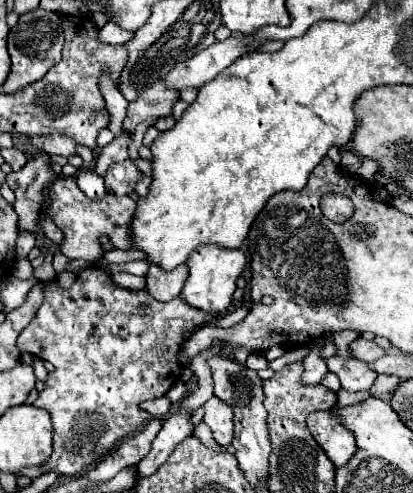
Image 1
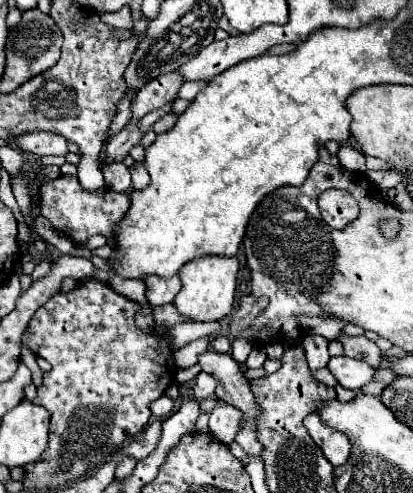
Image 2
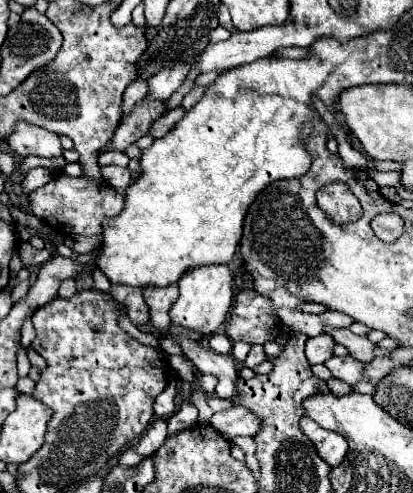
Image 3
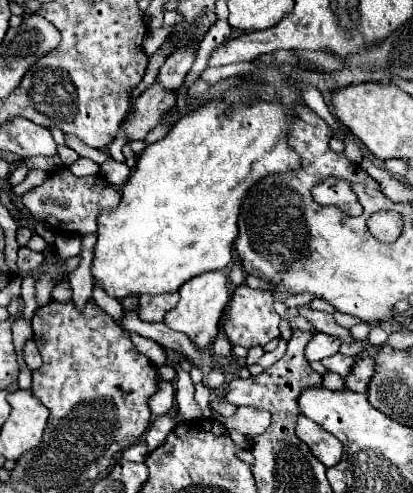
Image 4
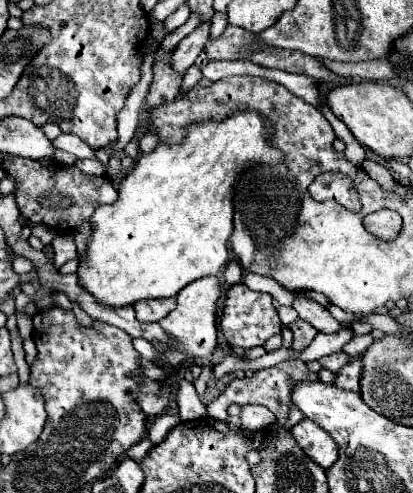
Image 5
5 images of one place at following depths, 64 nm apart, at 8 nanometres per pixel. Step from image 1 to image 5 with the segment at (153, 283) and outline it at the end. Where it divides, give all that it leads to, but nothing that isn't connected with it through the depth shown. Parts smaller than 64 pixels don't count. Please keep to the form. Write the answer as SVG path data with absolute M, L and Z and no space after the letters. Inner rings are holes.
M152 298L134 304L136 318L140 322L158 322L174 308L176 308L176 298Z

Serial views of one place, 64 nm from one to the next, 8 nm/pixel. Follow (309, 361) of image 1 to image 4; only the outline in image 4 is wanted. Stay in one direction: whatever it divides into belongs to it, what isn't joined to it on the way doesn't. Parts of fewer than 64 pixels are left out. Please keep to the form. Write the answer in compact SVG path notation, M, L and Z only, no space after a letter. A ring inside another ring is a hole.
M316 332L314 338L308 342L308 346L305 349L305 357L308 362L314 362L314 360L322 360L326 356L334 356L340 348L340 340L336 340L334 336L328 336L328 334L320 334Z

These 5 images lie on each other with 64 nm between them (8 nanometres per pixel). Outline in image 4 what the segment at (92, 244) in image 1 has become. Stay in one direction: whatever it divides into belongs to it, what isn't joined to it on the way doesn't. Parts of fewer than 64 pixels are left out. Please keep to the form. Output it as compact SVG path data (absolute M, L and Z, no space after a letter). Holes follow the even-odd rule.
M62 168L56 174L52 174L42 186L24 194L22 202L38 222L48 222L48 226L58 228L62 232L66 230L66 232L76 232L80 236L86 236L86 234L96 234L98 230L96 218L100 216L102 210L116 208L120 204L120 198L122 198L120 192L112 184L108 184L100 174L94 174L90 178L88 176L78 178L68 168Z

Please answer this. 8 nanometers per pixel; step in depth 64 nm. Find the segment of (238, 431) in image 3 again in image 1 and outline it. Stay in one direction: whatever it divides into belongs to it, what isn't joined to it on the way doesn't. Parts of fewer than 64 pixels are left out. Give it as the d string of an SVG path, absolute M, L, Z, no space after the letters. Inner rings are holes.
M216 396L204 404L204 424L212 430L218 444L228 446L232 440L232 408Z

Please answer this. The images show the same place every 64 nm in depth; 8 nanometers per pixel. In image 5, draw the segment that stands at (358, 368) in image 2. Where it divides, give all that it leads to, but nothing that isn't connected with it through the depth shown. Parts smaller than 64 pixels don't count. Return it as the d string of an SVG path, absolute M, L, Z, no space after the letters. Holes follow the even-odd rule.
M336 352L336 354L330 354L330 356L320 358L318 362L322 364L322 368L328 368L332 372L338 372L338 370L342 370L350 362L350 356L346 356L344 352Z

